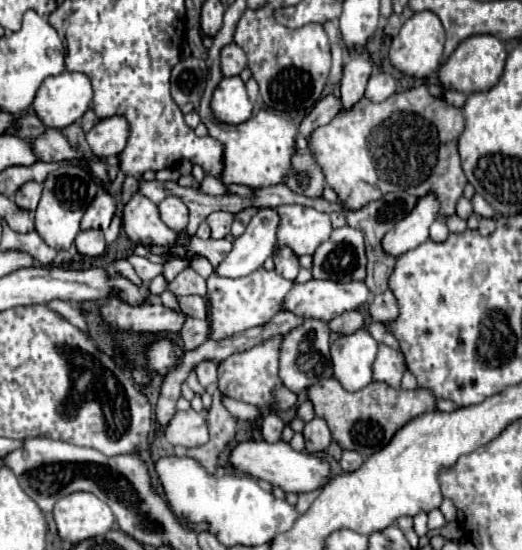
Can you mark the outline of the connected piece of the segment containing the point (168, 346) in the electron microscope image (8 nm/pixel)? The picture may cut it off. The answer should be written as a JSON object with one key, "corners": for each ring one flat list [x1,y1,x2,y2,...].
{"corners":[[159,340,159,342,151,344,149,354,147,354,147,362,155,372,167,374,171,368,175,368,175,362,181,356,181,352,183,352,183,348,177,342]]}

